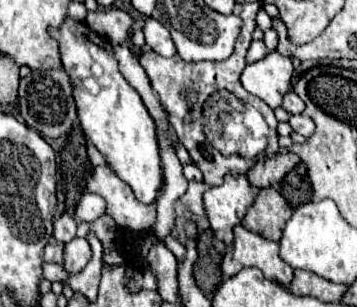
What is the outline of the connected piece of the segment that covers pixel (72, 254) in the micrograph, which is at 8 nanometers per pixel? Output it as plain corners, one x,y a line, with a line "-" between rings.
75,238
63,248
63,268
69,274
79,274
91,258
91,248
85,238

